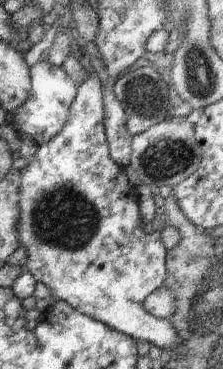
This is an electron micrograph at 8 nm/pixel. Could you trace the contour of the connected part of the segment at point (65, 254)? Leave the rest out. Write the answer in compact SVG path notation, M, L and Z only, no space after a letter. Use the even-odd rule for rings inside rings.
M91 75L77 84L67 123L51 141L40 145L28 167L19 171L18 238L21 246L27 249L28 263L25 266L37 282L49 287L57 300L66 301L81 313L136 341L175 352L182 345L176 329L167 320L152 316L144 308L145 298L164 285L167 250L159 232L150 232L143 227L135 188L128 182L124 167L115 164L109 156L103 124L102 78Z

